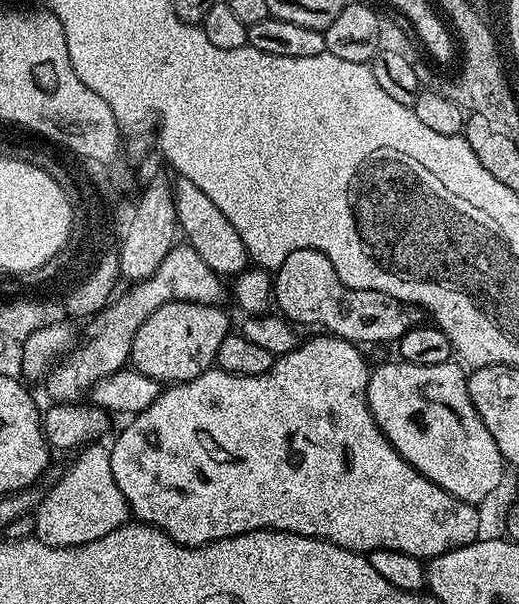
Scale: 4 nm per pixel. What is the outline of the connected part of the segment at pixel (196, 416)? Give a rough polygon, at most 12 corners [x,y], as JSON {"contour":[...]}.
{"contour":[[358,345],[168,385],[110,443],[182,546],[430,560],[479,514],[379,430]]}

